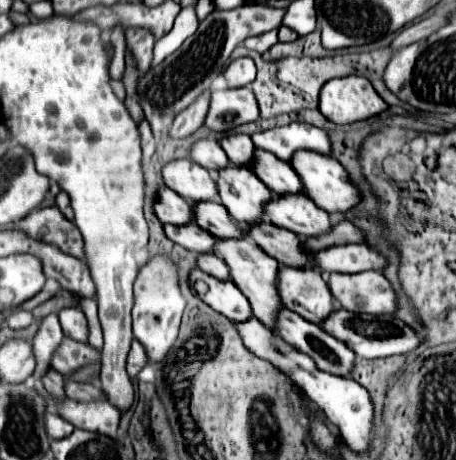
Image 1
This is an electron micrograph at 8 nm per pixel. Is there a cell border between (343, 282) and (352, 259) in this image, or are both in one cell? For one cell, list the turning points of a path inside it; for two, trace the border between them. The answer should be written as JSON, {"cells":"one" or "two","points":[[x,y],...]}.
{"cells":"two","points":[[325,275],[334,272],[353,274],[360,273],[363,271],[370,271],[371,269],[380,270]]}

